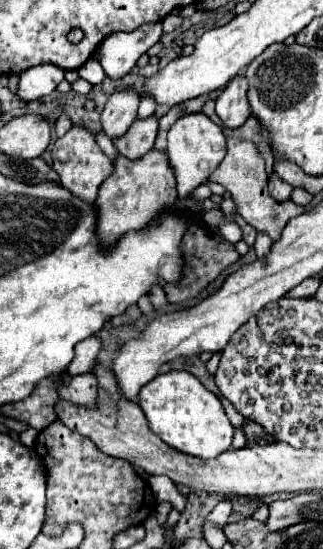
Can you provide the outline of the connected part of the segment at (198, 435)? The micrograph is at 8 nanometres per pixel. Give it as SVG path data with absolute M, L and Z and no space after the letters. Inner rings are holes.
M171 370L159 374L139 392L139 406L145 412L149 428L169 446L197 458L215 458L231 448L233 426L219 402L193 374Z

